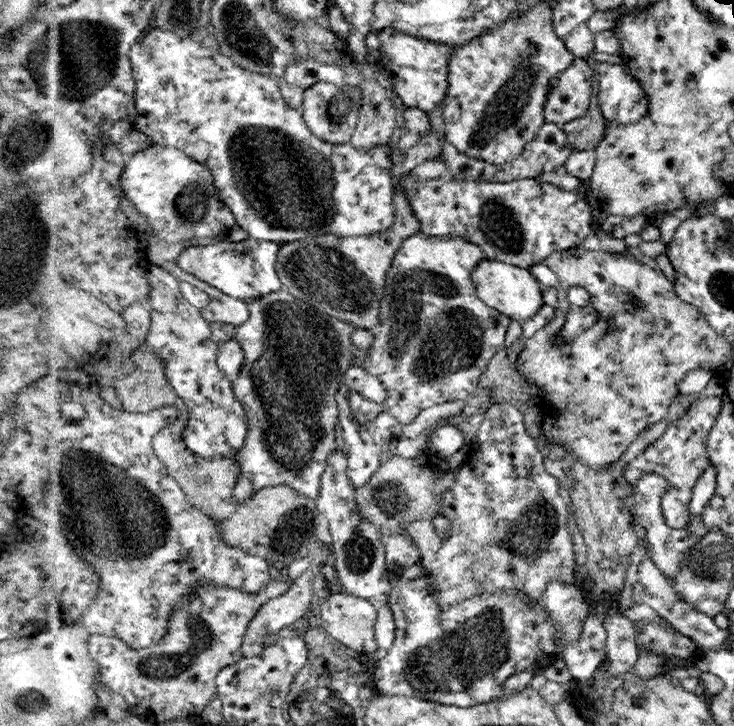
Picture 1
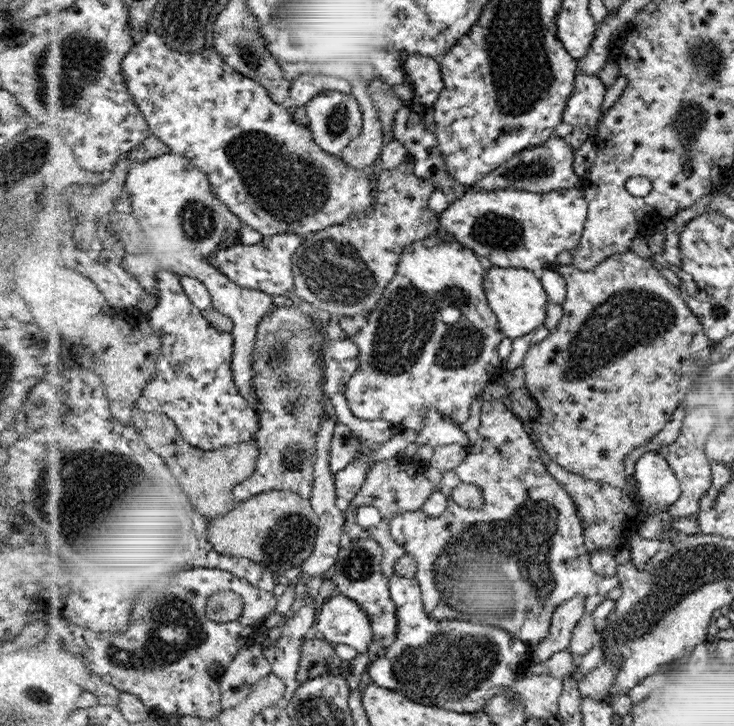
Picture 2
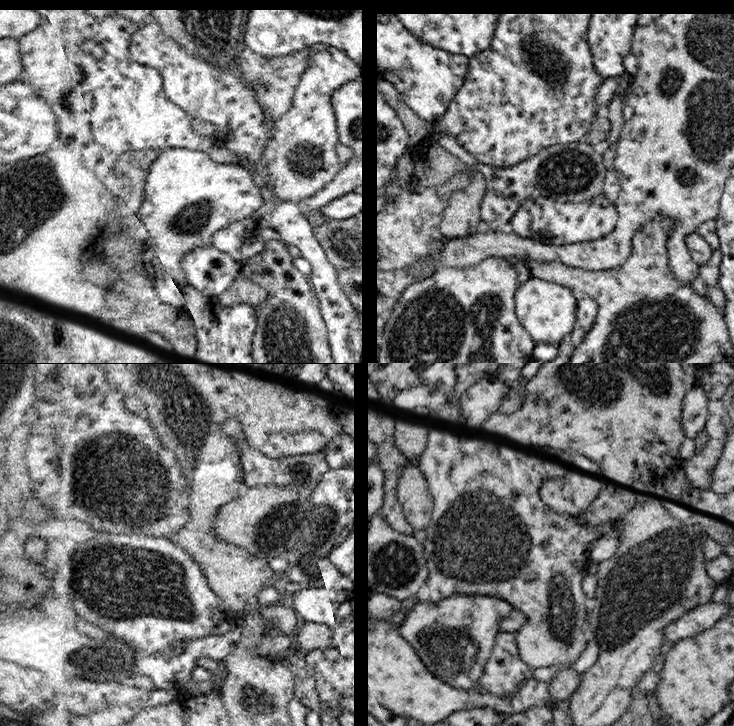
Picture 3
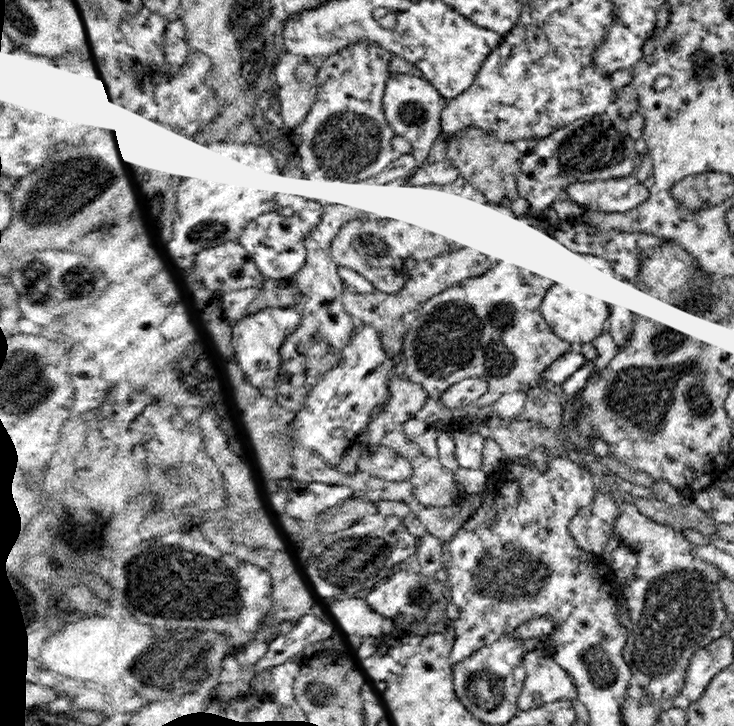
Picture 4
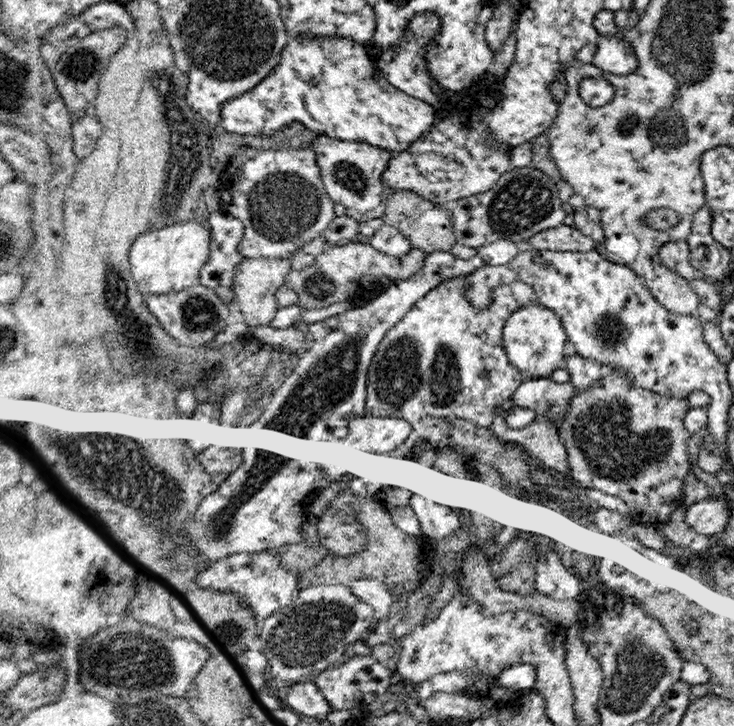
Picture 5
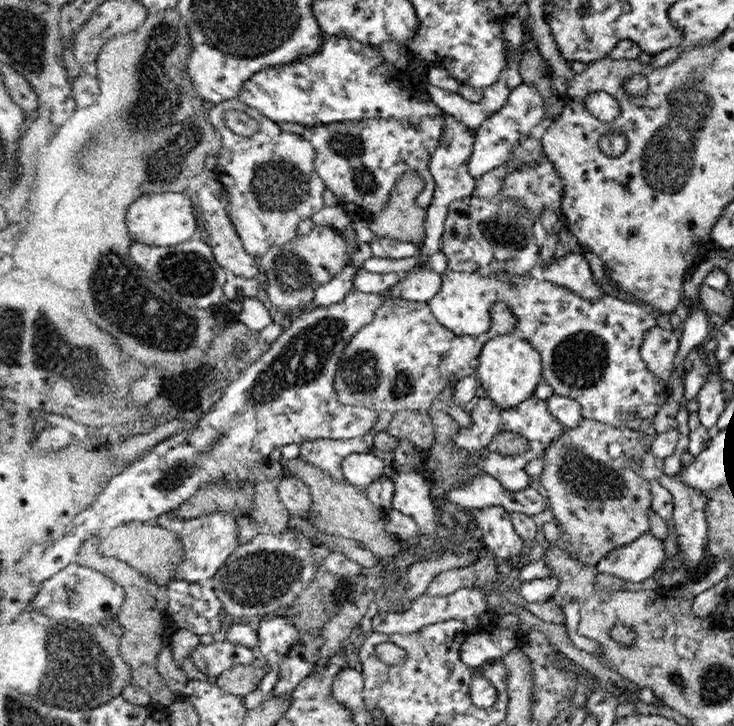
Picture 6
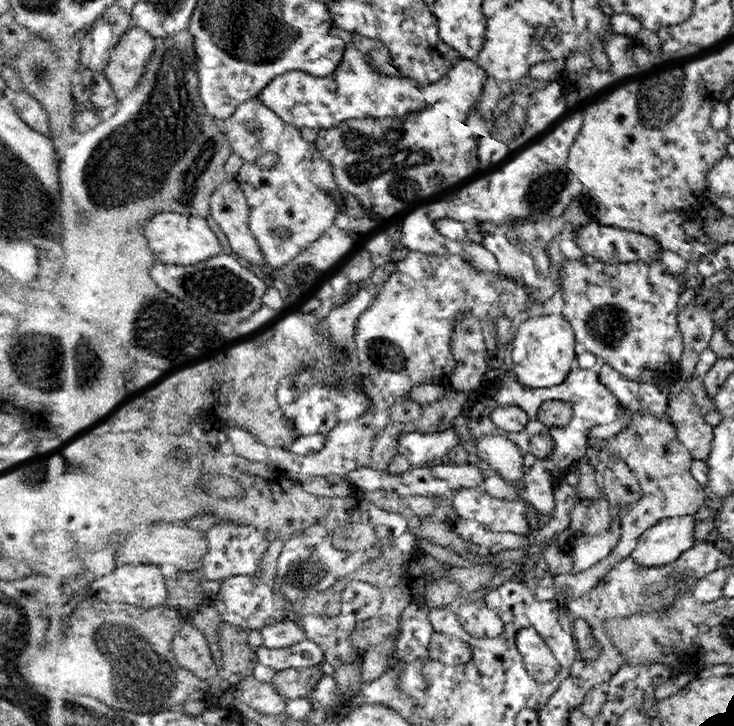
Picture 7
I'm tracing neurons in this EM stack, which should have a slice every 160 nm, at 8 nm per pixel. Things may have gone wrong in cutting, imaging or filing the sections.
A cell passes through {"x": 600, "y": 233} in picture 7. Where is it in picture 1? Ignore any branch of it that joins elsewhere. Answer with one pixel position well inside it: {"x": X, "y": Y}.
{"x": 520, "y": 223}

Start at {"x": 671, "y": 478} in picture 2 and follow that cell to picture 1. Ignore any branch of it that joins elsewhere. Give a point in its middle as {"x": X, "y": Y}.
{"x": 668, "y": 545}

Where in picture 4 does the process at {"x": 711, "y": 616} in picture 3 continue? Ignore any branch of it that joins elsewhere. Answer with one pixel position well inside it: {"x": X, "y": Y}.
{"x": 709, "y": 661}

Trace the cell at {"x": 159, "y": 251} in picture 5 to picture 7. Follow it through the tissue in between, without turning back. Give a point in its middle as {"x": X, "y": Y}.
{"x": 181, "y": 239}

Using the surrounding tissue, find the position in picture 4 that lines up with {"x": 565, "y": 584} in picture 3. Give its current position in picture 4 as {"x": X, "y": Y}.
{"x": 599, "y": 612}

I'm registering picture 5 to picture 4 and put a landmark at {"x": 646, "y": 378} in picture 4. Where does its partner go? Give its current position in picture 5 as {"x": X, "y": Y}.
{"x": 599, "y": 404}

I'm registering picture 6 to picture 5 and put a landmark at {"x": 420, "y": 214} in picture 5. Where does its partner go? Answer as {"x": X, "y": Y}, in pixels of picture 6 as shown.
{"x": 411, "y": 216}

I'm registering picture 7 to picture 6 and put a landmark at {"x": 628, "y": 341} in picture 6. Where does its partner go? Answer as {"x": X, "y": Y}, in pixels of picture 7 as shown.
{"x": 656, "y": 304}

